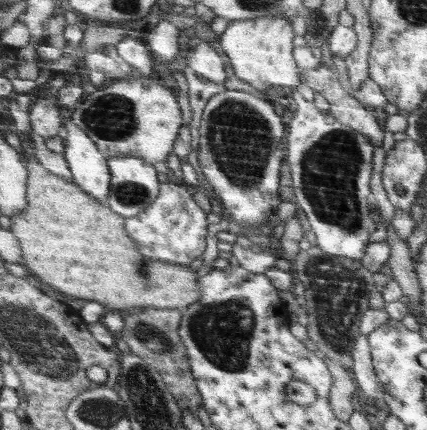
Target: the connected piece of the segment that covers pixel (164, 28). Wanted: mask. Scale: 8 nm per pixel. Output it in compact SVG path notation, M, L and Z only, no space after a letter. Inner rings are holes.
M161 19L146 40L151 47L152 56L166 65L177 60L181 56L178 39L180 31L171 20Z

